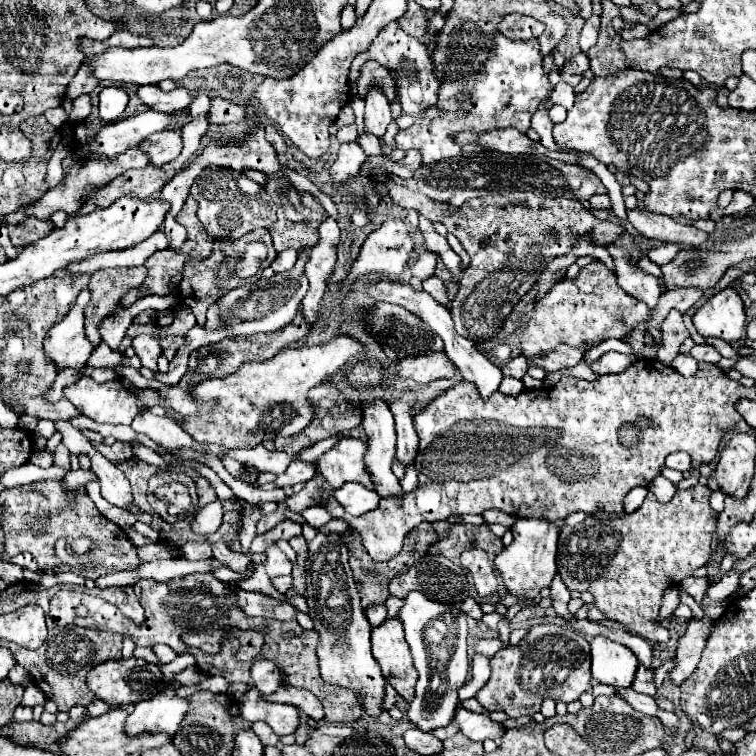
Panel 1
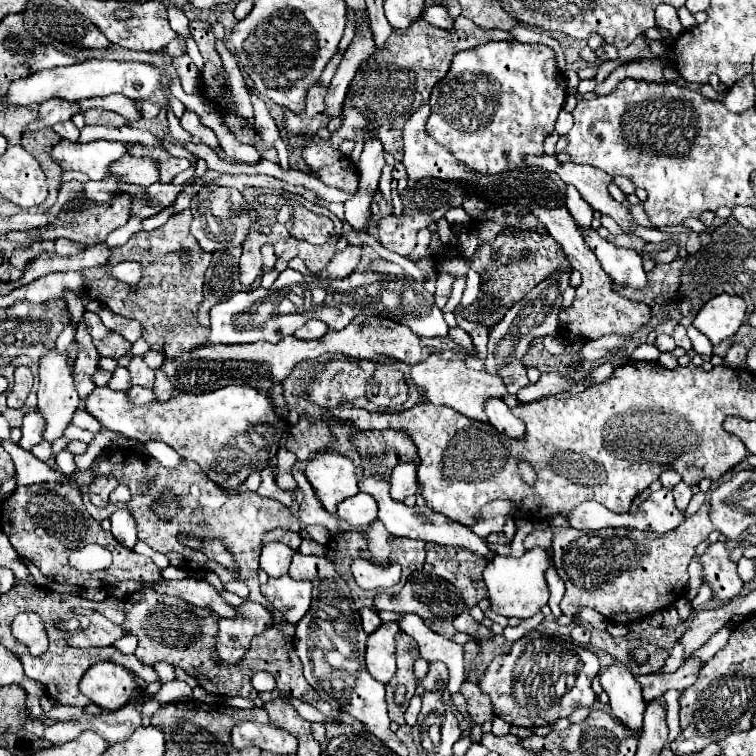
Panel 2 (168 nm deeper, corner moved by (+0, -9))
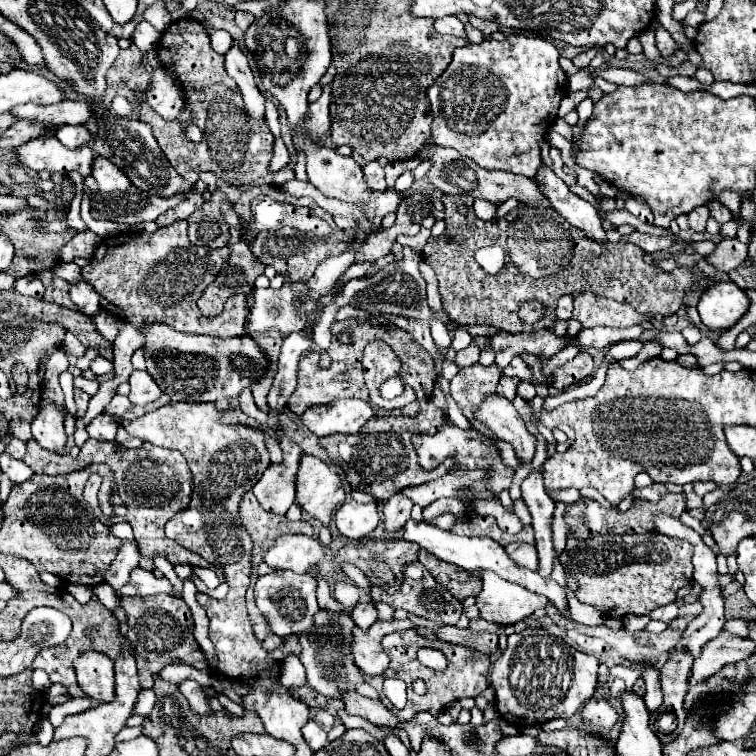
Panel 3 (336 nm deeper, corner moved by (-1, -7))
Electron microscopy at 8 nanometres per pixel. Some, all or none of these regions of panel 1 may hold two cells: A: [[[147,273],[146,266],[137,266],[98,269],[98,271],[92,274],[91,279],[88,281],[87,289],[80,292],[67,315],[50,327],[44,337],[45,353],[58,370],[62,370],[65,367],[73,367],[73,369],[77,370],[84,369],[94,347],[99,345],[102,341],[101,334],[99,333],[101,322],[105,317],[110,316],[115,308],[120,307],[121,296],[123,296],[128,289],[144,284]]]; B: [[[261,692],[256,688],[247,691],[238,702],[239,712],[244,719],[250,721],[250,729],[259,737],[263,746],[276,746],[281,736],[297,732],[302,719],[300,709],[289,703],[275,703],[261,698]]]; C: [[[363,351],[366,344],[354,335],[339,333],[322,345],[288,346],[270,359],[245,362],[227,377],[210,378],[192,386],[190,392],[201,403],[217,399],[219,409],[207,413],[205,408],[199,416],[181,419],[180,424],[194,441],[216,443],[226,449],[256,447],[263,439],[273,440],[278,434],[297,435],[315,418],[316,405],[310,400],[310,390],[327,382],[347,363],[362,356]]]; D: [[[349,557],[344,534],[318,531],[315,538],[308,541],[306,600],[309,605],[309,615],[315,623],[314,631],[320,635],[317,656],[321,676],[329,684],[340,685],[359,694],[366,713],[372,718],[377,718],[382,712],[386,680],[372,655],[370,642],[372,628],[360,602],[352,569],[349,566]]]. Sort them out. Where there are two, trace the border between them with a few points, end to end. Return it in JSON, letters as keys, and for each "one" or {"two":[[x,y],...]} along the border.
{"A":{"two":[[86,289],[90,296],[88,305],[85,308],[85,333],[94,346]]},"B":{"two":[[250,722],[259,719],[267,723],[280,737]]},"C":"one","D":"one"}

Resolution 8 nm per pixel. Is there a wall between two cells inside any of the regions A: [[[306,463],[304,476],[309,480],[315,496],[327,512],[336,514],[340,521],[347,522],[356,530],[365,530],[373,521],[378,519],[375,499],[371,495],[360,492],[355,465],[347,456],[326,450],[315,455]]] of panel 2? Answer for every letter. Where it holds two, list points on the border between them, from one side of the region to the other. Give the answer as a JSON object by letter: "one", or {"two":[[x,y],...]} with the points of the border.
{"A":{"two":[[359,491],[354,495],[350,494],[343,498],[337,505],[336,513]]}}

